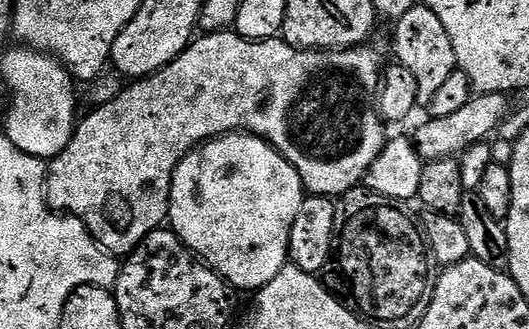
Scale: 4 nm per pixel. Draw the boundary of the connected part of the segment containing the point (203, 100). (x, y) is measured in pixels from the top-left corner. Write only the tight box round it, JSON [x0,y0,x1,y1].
[44,30,386,257]

